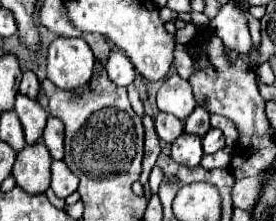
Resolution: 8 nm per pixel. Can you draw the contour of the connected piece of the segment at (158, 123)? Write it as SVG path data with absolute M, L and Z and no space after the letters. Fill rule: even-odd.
M159 112L155 116L155 130L157 130L157 134L159 134L159 138L163 142L171 144L175 138L179 138L183 134L183 120L179 120L179 118L171 116L171 114Z

